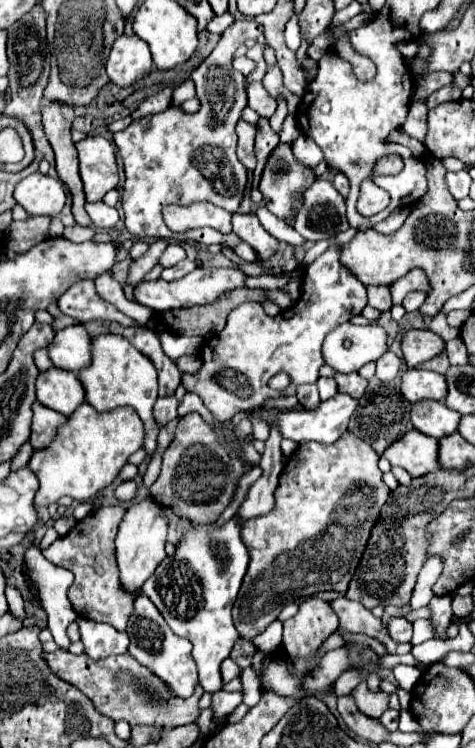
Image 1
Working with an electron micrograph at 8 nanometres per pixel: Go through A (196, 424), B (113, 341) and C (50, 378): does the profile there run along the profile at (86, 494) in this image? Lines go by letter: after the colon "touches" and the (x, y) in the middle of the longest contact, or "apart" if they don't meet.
A: apart
B: touches (121, 406)
C: touches (77, 408)

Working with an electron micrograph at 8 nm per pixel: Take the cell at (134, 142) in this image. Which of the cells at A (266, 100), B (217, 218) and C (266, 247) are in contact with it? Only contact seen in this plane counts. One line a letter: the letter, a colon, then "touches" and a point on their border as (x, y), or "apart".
A: touches (246, 96)
B: touches (198, 227)
C: touches (247, 243)

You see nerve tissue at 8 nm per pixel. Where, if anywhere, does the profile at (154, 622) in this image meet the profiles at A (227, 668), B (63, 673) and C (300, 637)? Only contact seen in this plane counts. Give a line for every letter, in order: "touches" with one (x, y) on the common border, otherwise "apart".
A: apart
B: touches (160, 679)
C: apart

